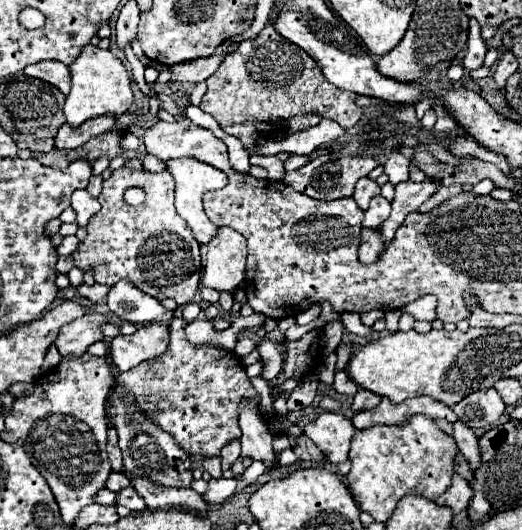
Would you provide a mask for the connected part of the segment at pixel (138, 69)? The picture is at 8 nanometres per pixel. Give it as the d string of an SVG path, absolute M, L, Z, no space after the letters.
M127 46L124 49L124 53L125 53L126 59L130 63L132 77L136 81L140 90L147 97L156 97L155 94L152 93L149 85L146 83L146 81L144 79L145 67L143 66L143 64L140 62L140 60L133 53L132 47Z

